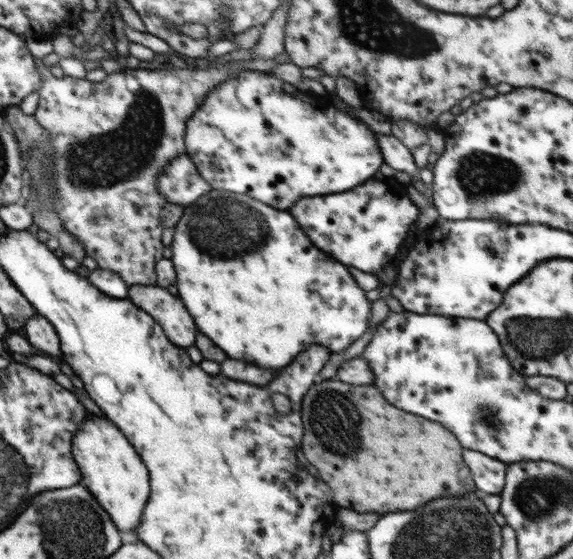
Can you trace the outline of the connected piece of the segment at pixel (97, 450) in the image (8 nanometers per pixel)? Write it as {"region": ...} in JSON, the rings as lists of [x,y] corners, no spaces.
{"region":[[[90,415],[71,438],[72,454],[82,474],[83,487],[96,498],[124,538],[132,538],[150,498],[149,472],[124,433],[106,416]]]}

